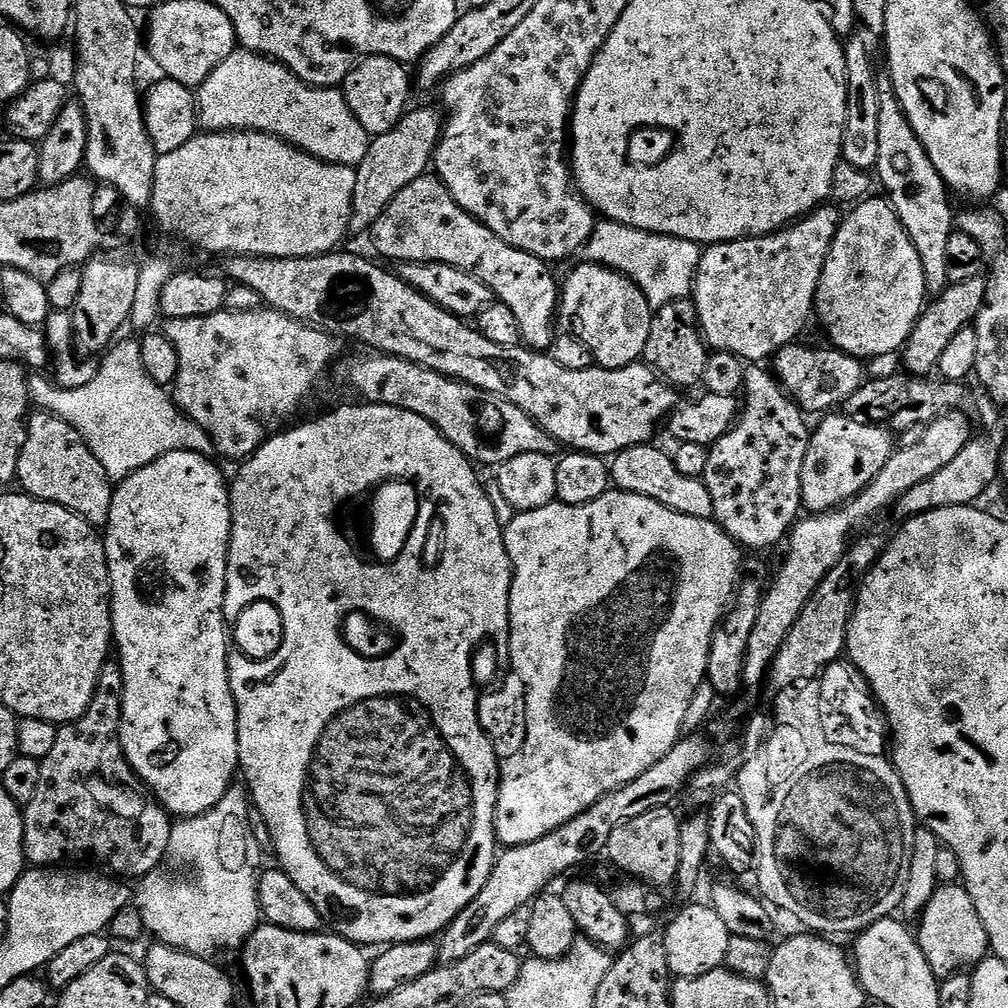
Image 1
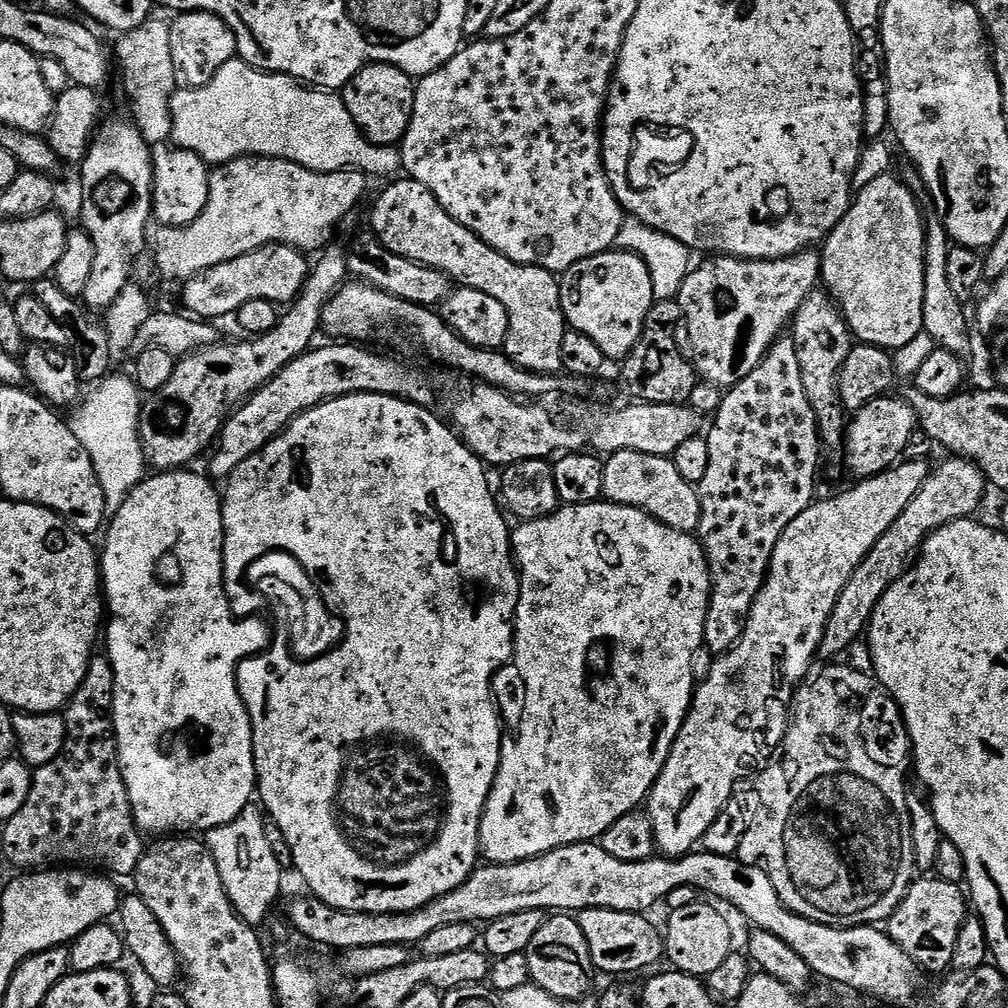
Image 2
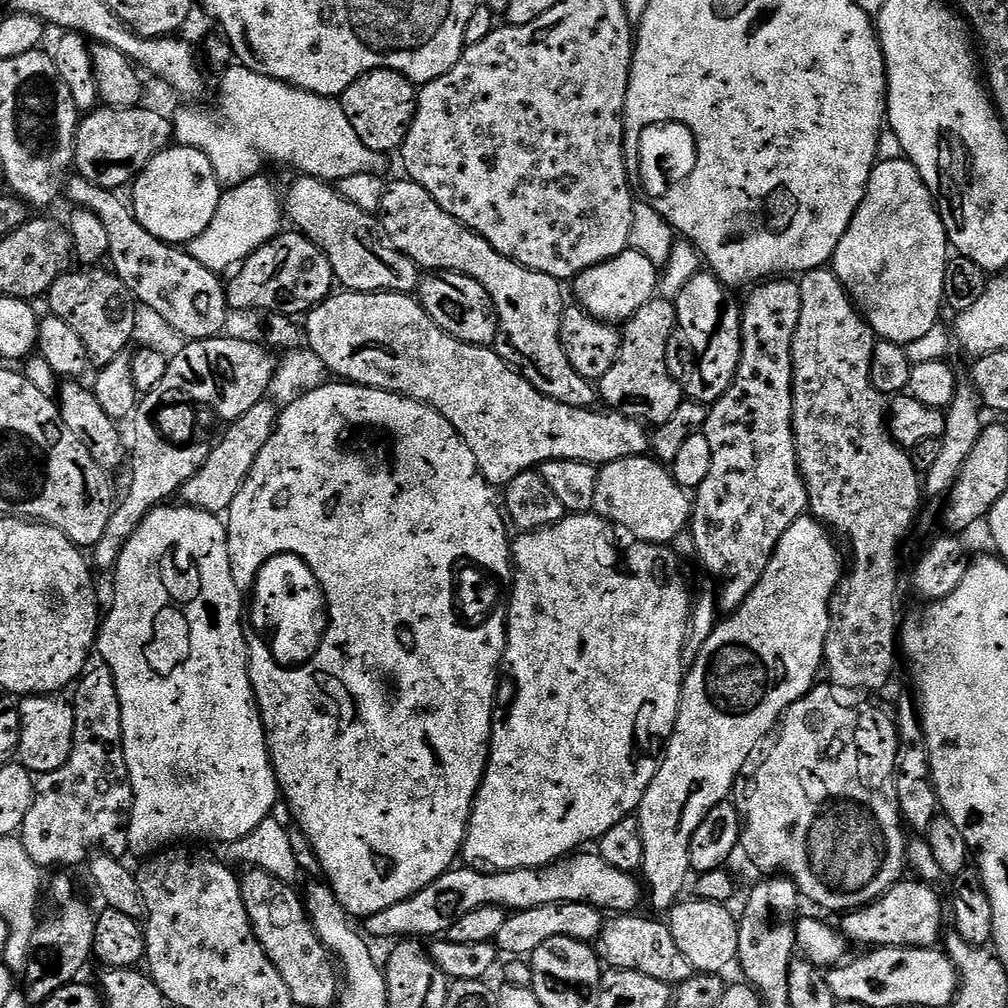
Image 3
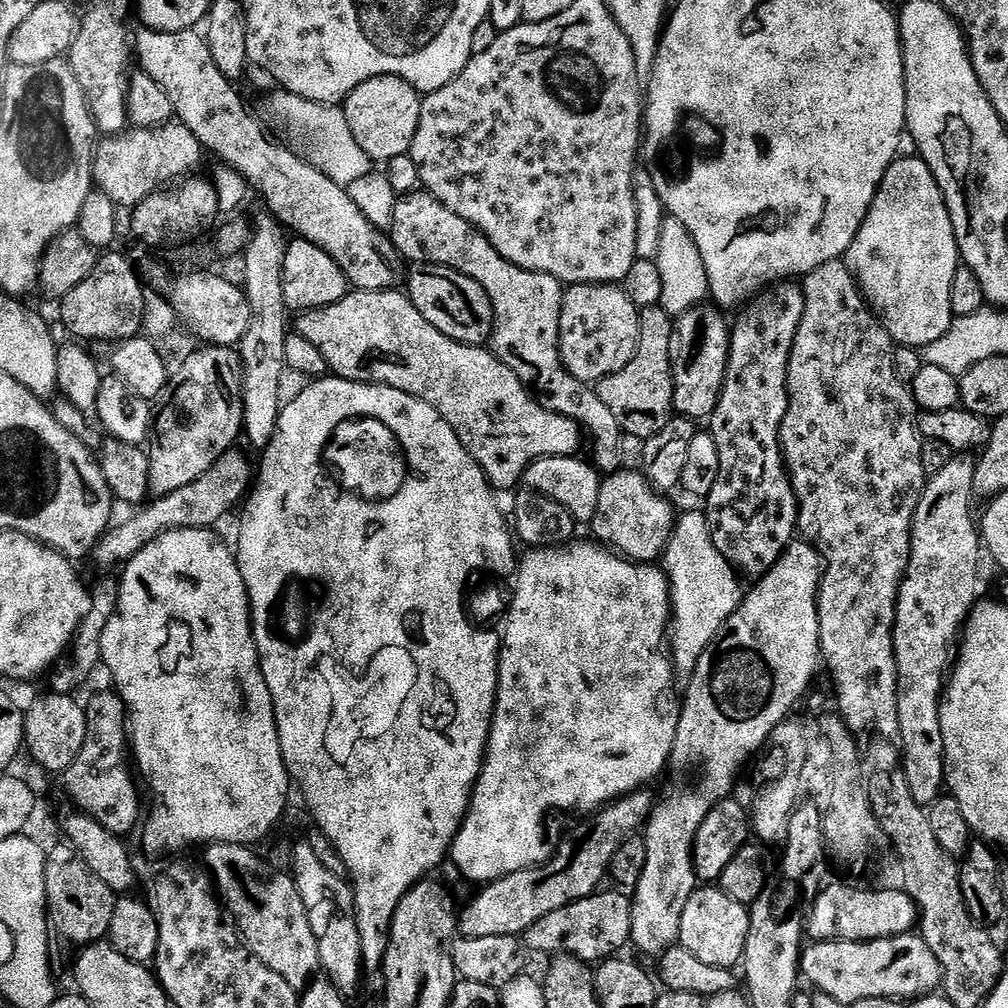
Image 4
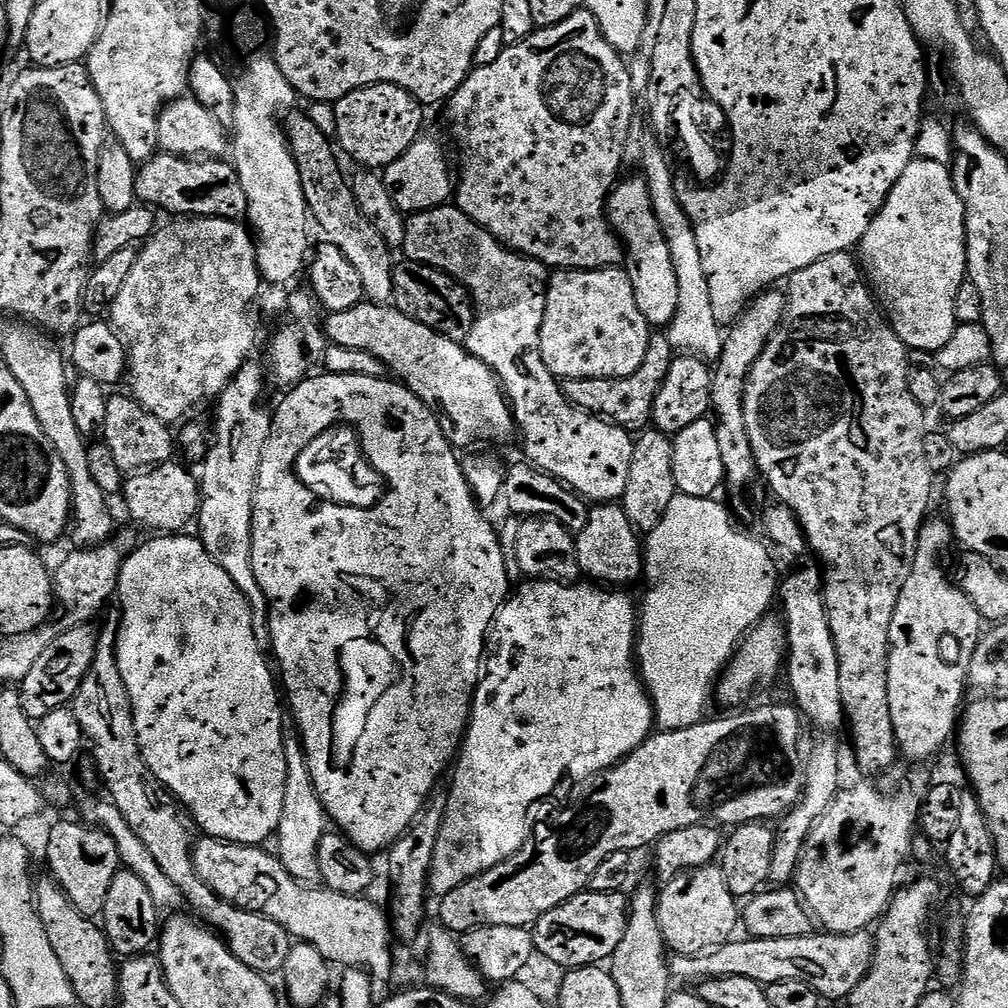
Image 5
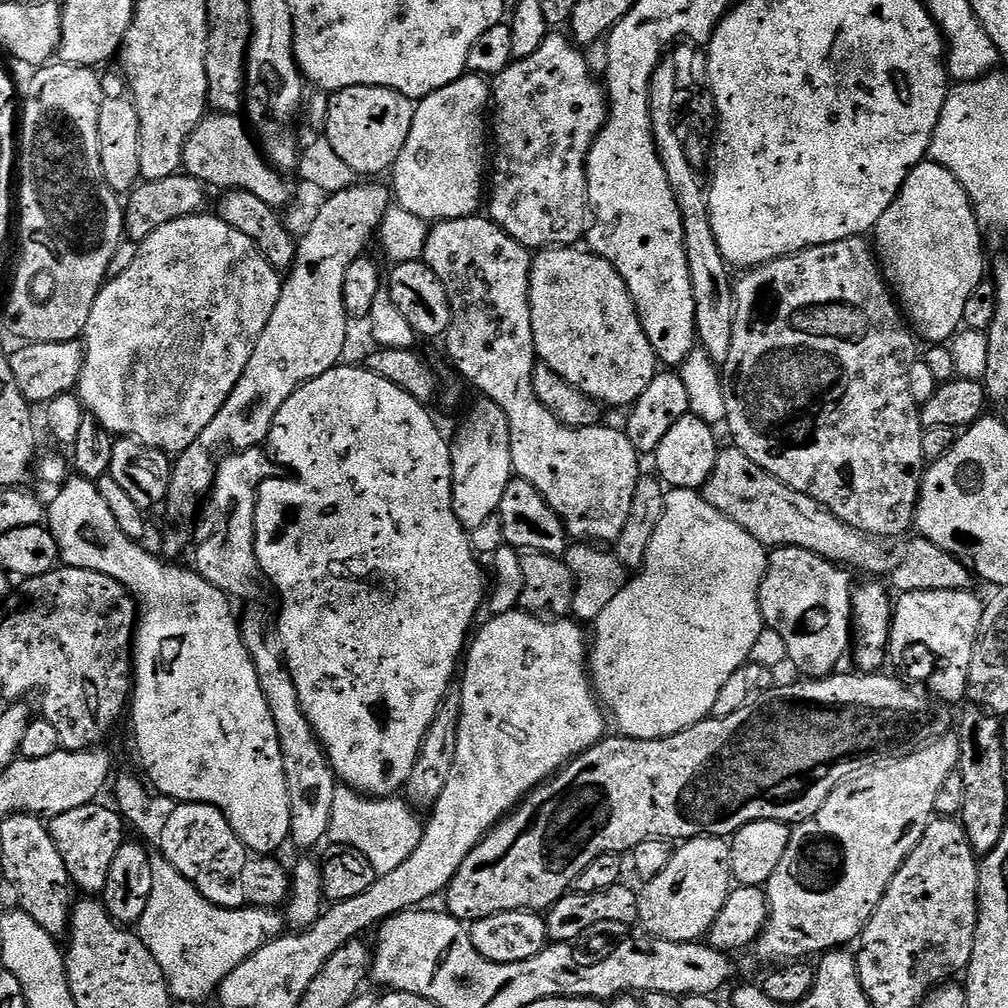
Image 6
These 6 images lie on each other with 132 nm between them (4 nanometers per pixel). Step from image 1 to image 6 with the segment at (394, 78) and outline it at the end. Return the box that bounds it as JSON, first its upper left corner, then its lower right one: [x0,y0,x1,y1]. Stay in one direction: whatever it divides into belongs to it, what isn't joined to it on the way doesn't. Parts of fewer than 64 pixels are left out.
[323,86,416,178]

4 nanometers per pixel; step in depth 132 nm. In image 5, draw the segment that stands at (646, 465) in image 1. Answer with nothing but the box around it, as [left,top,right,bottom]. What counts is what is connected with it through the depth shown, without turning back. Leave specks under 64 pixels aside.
[575,502,644,586]

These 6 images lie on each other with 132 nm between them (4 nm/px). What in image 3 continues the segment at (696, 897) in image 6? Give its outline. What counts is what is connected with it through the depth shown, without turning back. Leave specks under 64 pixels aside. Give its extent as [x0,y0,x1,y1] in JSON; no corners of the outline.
[666,898,738,973]

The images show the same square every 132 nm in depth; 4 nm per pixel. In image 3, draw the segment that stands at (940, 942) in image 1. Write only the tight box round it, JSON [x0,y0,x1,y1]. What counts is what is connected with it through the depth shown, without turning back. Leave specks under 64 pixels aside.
[840,878,942,948]

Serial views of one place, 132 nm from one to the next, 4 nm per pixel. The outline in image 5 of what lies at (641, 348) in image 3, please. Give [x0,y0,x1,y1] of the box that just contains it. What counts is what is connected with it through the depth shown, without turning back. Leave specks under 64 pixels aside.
[562,335,674,430]

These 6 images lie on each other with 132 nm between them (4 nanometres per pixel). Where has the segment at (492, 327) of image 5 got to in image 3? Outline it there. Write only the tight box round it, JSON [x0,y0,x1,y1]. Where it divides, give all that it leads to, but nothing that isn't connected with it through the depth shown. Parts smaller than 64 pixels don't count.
[378,178,597,408]

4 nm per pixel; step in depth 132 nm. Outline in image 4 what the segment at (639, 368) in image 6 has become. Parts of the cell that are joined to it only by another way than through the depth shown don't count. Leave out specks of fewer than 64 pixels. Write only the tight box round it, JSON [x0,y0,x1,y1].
[560,284,640,382]

